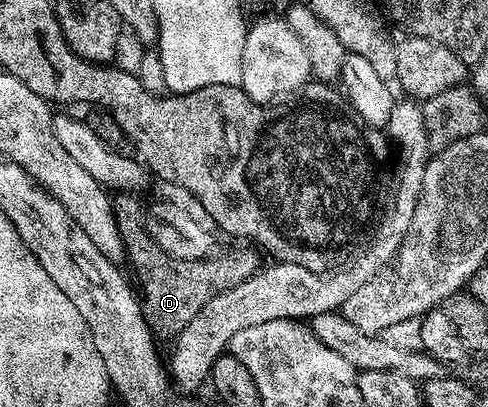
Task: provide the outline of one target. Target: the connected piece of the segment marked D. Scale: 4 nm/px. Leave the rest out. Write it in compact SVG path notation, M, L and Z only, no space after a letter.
M119 192L113 198L114 218L122 236L124 257L127 262L130 260L130 265L134 268L133 280L140 294L142 315L150 332L158 339L174 339L178 333L184 331L184 327L188 327L188 323L192 323L192 319L199 313L200 307L208 303L208 299L253 277L260 268L259 254L250 248L251 250L234 249L223 257L211 255L205 261L176 259L160 251L152 235L148 235L144 224L144 205L141 205L138 199L135 194L124 192Z

